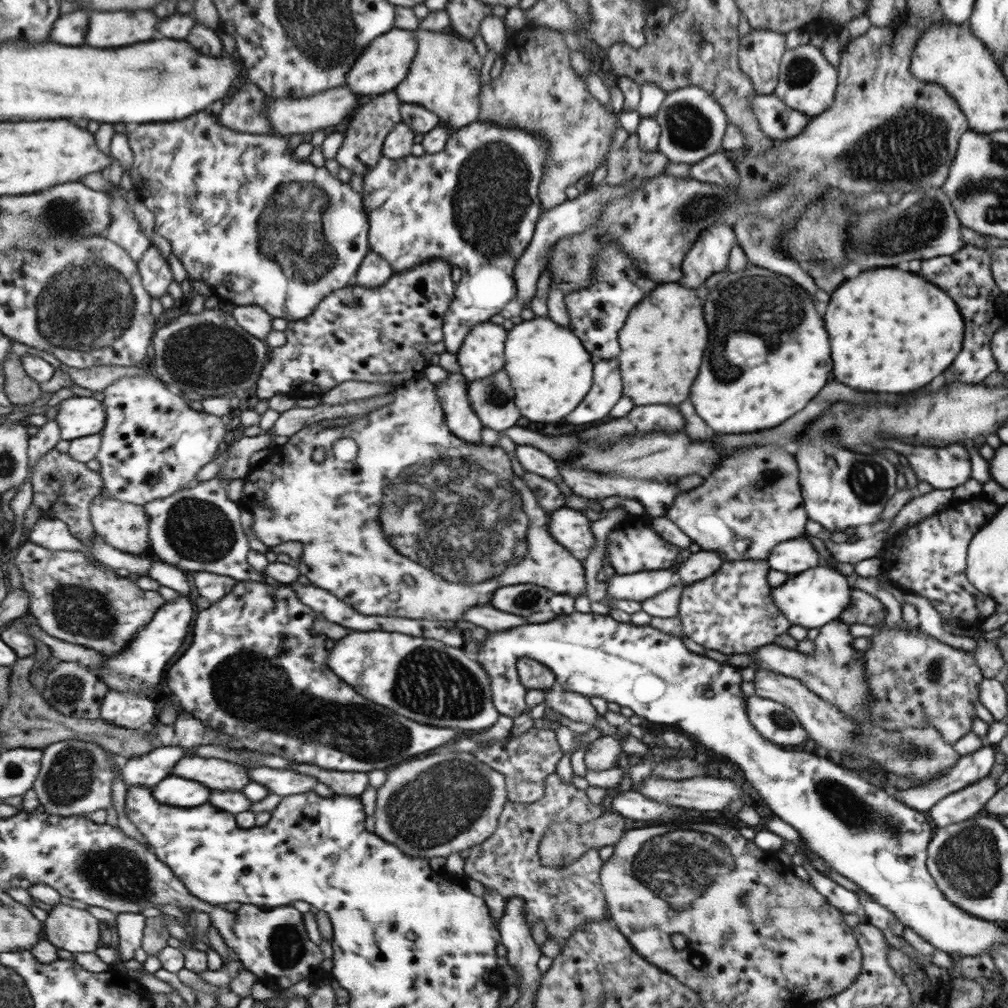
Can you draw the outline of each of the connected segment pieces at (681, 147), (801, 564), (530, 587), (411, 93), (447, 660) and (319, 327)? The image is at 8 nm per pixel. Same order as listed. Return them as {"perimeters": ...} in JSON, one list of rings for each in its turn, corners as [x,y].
{"perimeters":[[[[686,86],[684,88],[676,89],[667,93],[664,101],[660,106],[659,112],[654,116],[661,128],[661,135],[659,136],[658,151],[665,154],[671,162],[694,165],[695,162],[700,162],[703,158],[710,157],[711,154],[720,152],[723,145],[723,138],[727,132],[728,120],[726,115],[722,112],[718,100],[703,87]]],[[[793,539],[777,545],[767,562],[771,569],[785,572],[788,576],[800,574],[818,567],[820,554],[807,539]]],[[[516,584],[504,586],[504,590],[496,592],[496,598],[490,603],[496,610],[527,617],[547,610],[554,592],[534,584]]],[[[416,30],[416,42],[419,43],[411,71],[394,92],[400,95],[404,103],[416,104],[439,116],[452,128],[462,128],[479,121],[480,68],[482,58],[474,48],[472,41],[466,42],[455,34],[448,36],[444,32]]],[[[380,630],[354,632],[340,640],[340,646],[332,652],[331,664],[332,670],[336,670],[336,674],[340,674],[348,684],[356,686],[364,698],[380,706],[388,706],[390,710],[404,714],[406,718],[412,718],[416,722],[428,722],[428,726],[446,726],[478,732],[482,728],[489,729],[500,716],[493,701],[492,678],[483,668],[483,664],[472,658],[468,651],[448,646],[439,640],[414,638],[400,632]]],[[[440,259],[424,262],[422,265],[418,265],[414,269],[404,272],[394,272],[394,274],[380,286],[364,287],[354,283],[350,287],[336,291],[332,293],[330,297],[326,298],[310,318],[304,318],[304,320],[298,322],[289,322],[289,327],[285,330],[288,335],[288,344],[273,348],[270,354],[270,360],[264,367],[263,376],[260,377],[260,386],[257,387],[257,391],[259,392],[258,396],[262,399],[269,400],[280,394],[288,394],[298,399],[306,398],[309,394],[323,396],[348,381],[392,382],[397,384],[403,380],[416,380],[418,379],[418,374],[420,374],[426,366],[430,366],[432,354],[442,354],[447,350],[447,348],[434,348],[434,346],[442,346],[442,342],[444,342],[444,336],[442,336],[442,318],[446,318],[446,314],[448,310],[450,310],[451,302],[454,300],[454,282],[450,280],[450,263]]]]}

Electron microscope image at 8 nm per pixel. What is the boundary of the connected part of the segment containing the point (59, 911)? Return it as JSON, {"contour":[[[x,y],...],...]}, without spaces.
{"contour":[[[64,902],[54,905],[46,924],[48,940],[60,949],[75,952],[96,952],[102,942],[102,924],[87,909]]]}

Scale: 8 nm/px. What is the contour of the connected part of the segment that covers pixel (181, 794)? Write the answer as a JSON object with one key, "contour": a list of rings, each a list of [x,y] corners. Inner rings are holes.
{"contour":[[[170,775],[155,787],[156,799],[168,806],[193,808],[210,803],[212,790],[204,783]]]}

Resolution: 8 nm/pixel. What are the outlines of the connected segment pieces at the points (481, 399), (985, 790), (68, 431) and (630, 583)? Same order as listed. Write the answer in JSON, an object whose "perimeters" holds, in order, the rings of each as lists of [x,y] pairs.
{"perimeters":[[[[505,370],[468,382],[467,395],[484,427],[506,430],[520,420],[520,412],[514,406],[514,388]]],[[[990,775],[982,780],[962,788],[959,791],[947,794],[936,802],[928,811],[937,827],[945,827],[954,823],[968,820],[971,816],[982,812],[990,798],[996,794],[999,780]]],[[[68,397],[61,403],[56,420],[64,440],[100,434],[107,428],[107,405],[93,397]]],[[[670,569],[642,571],[634,574],[615,574],[608,580],[608,594],[614,601],[634,600],[644,602],[656,596],[677,581],[676,574]]]]}

